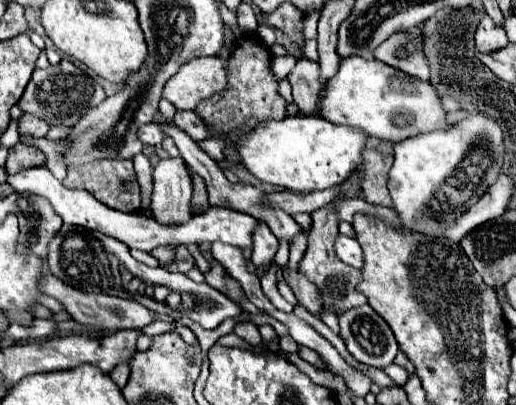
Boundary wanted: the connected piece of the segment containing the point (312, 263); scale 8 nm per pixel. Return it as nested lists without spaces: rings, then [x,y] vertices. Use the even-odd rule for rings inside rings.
[[[328,206],[326,208],[320,208],[320,210],[314,210],[312,212],[312,230],[308,232],[308,250],[304,254],[304,258],[300,260],[300,272],[316,284],[316,288],[320,290],[320,296],[322,296],[322,310],[320,312],[336,312],[336,316],[352,310],[352,308],[358,308],[358,306],[364,306],[366,304],[366,296],[360,294],[356,290],[358,282],[362,282],[362,274],[360,270],[344,264],[340,258],[336,258],[336,252],[334,252],[334,242],[338,238],[338,222],[336,222],[336,214],[328,214]]]

